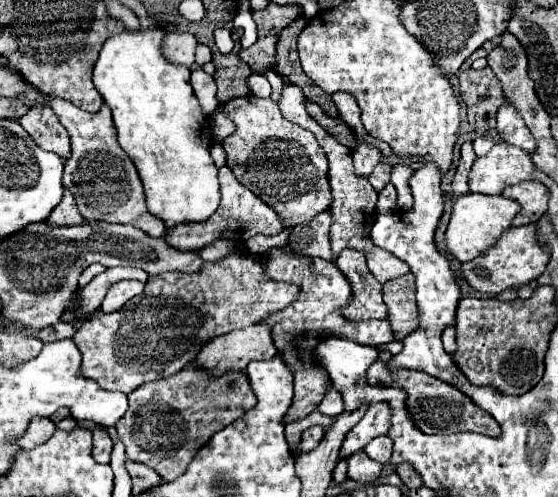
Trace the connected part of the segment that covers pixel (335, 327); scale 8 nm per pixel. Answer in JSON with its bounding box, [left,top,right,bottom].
[265,249,395,425]

